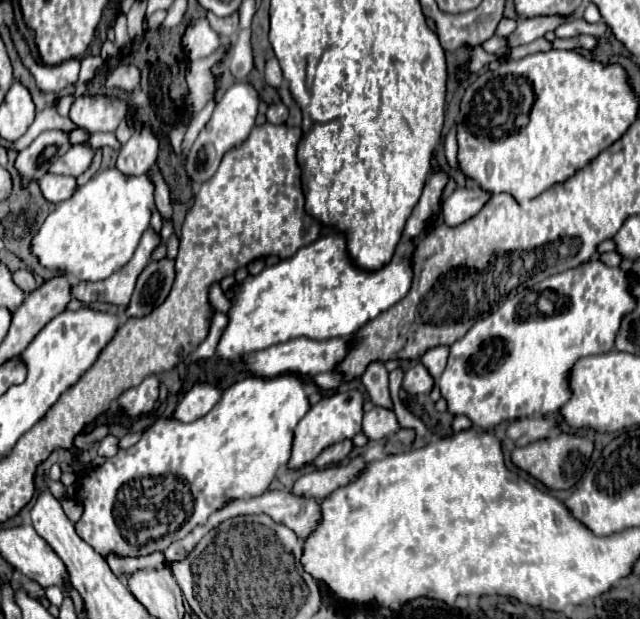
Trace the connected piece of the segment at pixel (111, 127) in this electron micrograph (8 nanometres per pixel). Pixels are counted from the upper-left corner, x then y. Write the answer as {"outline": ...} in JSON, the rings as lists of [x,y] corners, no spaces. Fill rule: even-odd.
{"outline":[[[81,95],[73,101],[69,117],[75,125],[95,131],[115,131],[117,125],[125,119],[127,105],[115,97],[107,95]]]}

